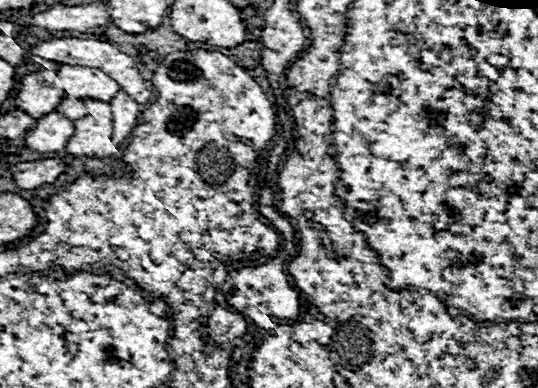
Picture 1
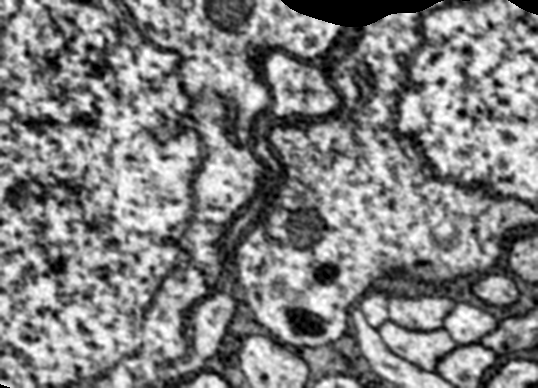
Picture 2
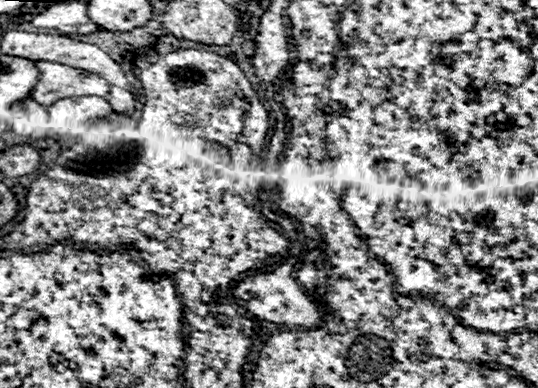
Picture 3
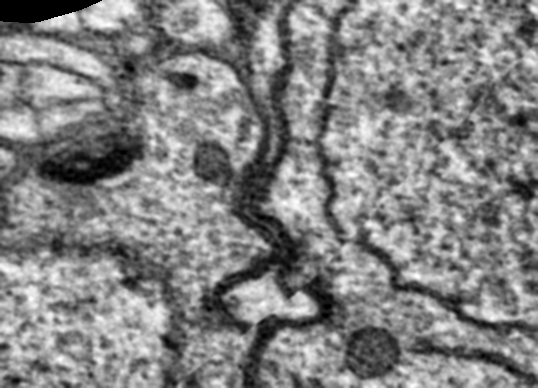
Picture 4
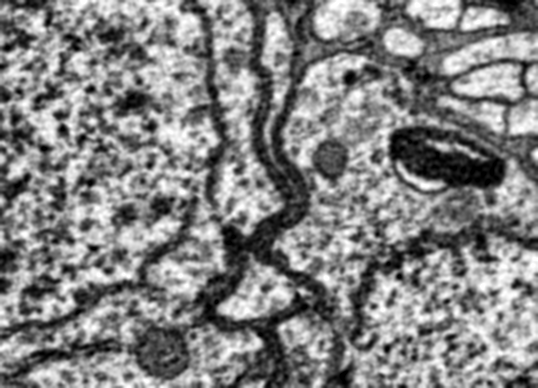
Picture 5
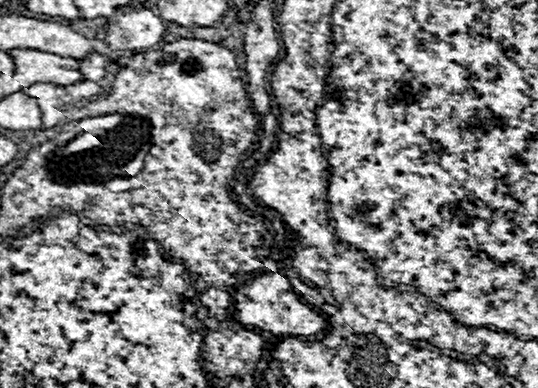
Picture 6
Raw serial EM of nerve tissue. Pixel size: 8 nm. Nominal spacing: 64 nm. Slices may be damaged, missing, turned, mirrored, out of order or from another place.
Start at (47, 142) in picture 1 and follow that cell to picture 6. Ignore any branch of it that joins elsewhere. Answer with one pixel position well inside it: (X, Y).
(19, 112)

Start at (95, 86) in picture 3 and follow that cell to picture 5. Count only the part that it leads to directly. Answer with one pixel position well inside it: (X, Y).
(502, 82)

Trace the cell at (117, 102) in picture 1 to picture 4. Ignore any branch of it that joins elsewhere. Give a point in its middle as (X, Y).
(112, 98)

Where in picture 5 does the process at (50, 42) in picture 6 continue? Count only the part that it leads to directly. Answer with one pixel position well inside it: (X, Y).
(525, 47)

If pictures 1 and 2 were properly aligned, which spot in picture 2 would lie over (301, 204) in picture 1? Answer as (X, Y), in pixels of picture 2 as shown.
(235, 158)

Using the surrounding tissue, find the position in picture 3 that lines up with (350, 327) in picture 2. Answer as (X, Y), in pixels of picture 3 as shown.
(142, 84)

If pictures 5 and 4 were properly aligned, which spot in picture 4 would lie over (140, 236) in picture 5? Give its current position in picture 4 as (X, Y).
(395, 237)

